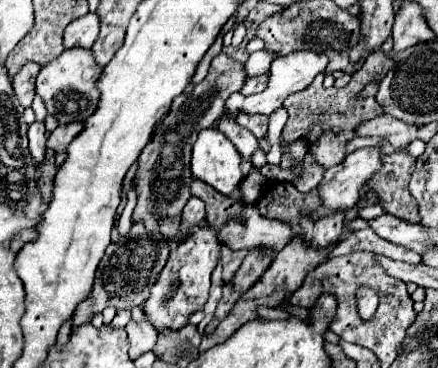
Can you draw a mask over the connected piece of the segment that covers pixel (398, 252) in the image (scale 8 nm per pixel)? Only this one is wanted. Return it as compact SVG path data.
M369 227L361 229L361 231L353 231L349 233L335 249L331 255L347 255L353 251L371 251L395 261L405 261L405 263L421 263L421 255L417 255L411 249L405 249L401 245L393 245L381 237L377 237Z

